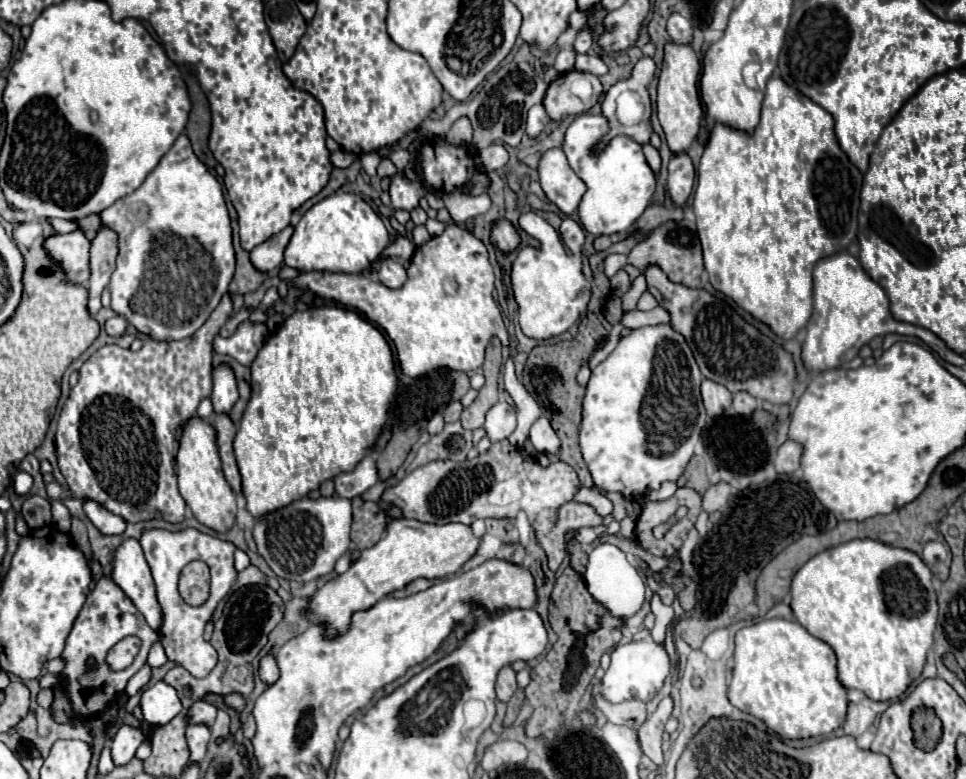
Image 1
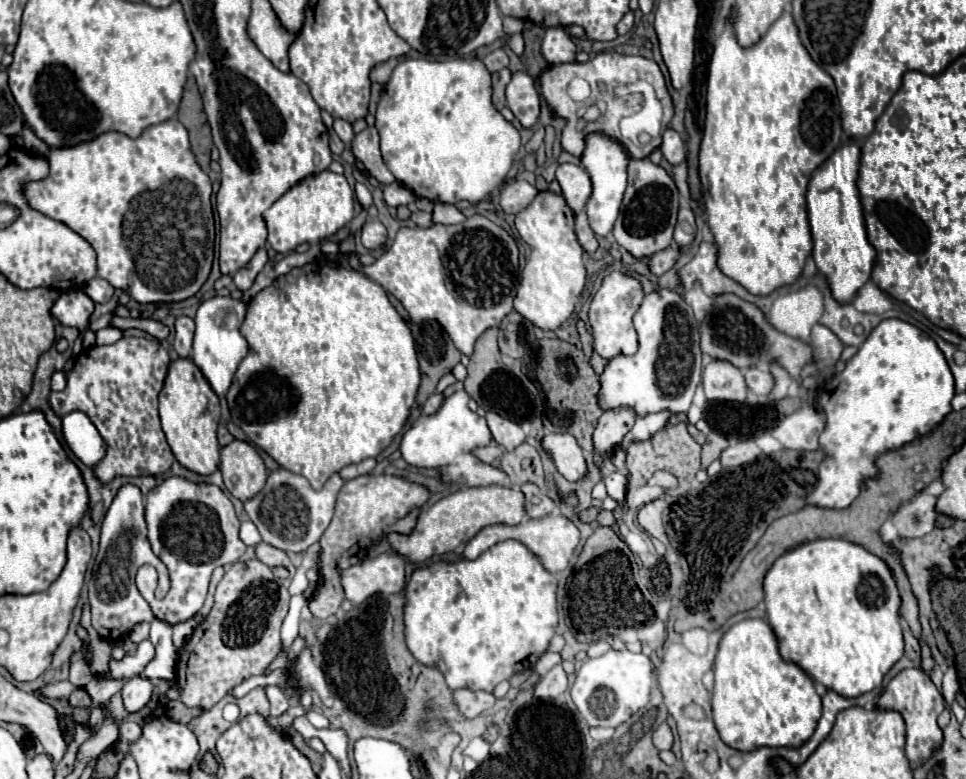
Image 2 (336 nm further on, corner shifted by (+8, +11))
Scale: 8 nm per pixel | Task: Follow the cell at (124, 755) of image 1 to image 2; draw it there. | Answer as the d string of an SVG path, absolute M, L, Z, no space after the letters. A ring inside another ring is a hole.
M132 677L124 683L122 687L122 699L124 699L124 707L128 709L128 713L136 713L140 711L152 695L154 683L148 677Z

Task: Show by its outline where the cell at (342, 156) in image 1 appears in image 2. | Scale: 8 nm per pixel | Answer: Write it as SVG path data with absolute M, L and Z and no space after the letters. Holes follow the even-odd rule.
M366 127L364 131L360 131L352 145L350 145L354 157L358 161L364 163L364 167L370 171L370 175L374 179L378 179L382 185L388 185L388 183L394 183L394 175L388 171L388 167L384 165L382 161L382 155L380 155L380 145L378 145L378 131L376 127Z

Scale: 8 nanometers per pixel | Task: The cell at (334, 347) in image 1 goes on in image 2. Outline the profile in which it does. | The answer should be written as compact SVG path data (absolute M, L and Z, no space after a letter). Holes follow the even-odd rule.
M320 261L306 263L302 267L294 267L290 273L278 277L270 287L258 291L250 299L250 303L246 305L246 317L240 327L240 333L248 341L248 355L240 361L240 365L234 373L232 385L226 393L232 421L258 447L262 447L280 467L306 477L314 489L322 489L326 479L330 475L338 473L342 467L360 463L362 459L368 459L368 457L376 457L382 449L386 449L390 445L394 435L398 435L404 429L404 425L410 417L410 409L416 401L418 387L420 387L420 365L418 365L418 357L416 357L414 337L412 337L408 325L404 323L404 319L398 315L398 311L390 303L386 289L382 285L378 285L376 281L372 281L370 277L366 277L362 271L344 267L340 263L320 263Z

